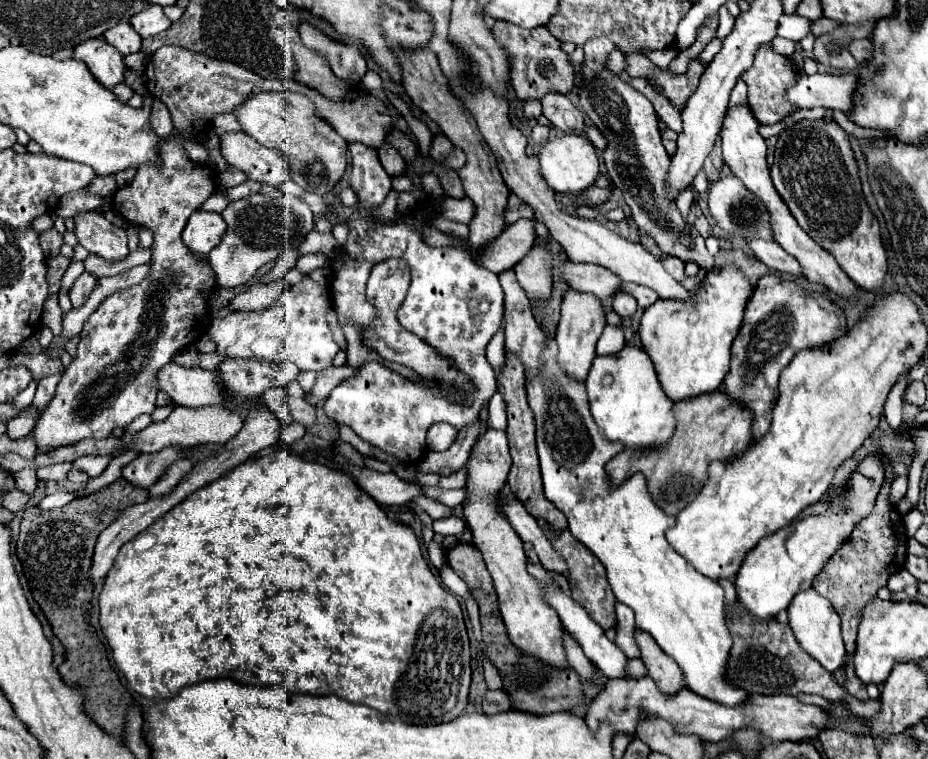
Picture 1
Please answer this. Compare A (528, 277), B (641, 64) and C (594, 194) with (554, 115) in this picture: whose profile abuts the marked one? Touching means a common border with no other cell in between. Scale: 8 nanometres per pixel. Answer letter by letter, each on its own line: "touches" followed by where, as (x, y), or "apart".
A: apart
B: apart
C: apart

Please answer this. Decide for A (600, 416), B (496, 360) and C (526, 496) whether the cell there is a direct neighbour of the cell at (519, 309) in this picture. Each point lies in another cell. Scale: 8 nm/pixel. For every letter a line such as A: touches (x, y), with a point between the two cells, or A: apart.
A: apart
B: touches (504, 338)
C: touches (519, 358)

